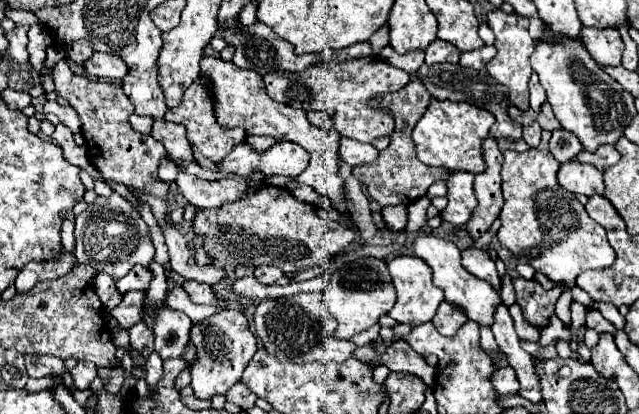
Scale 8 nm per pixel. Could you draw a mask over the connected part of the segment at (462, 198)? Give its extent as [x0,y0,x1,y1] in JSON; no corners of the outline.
[442,172,478,226]

